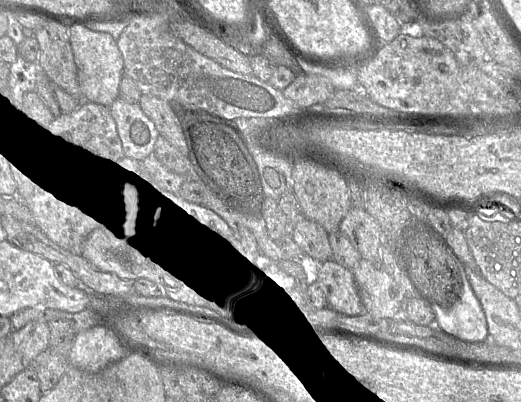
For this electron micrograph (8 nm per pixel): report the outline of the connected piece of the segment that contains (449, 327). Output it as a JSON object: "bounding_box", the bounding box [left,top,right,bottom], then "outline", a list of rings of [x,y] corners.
{"bounding_box":[431,260,489,342],"outline":[[[459,260],[458,268],[463,280],[461,296],[457,302],[449,308],[442,307],[437,303],[431,303],[436,316],[435,325],[444,332],[461,340],[467,342],[484,342],[489,335],[486,316],[478,298],[471,288],[466,274],[466,267]]]}

